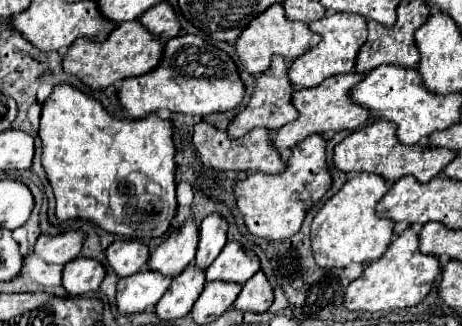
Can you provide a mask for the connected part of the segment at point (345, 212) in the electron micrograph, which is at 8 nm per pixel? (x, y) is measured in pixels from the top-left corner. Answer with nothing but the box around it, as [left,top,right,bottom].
[311,174,393,268]

